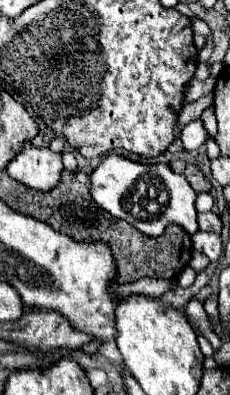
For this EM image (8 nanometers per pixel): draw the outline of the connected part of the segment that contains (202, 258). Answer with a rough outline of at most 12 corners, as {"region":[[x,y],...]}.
{"region":[[193,250],[189,266],[193,270],[205,270],[209,266],[209,258]]}

